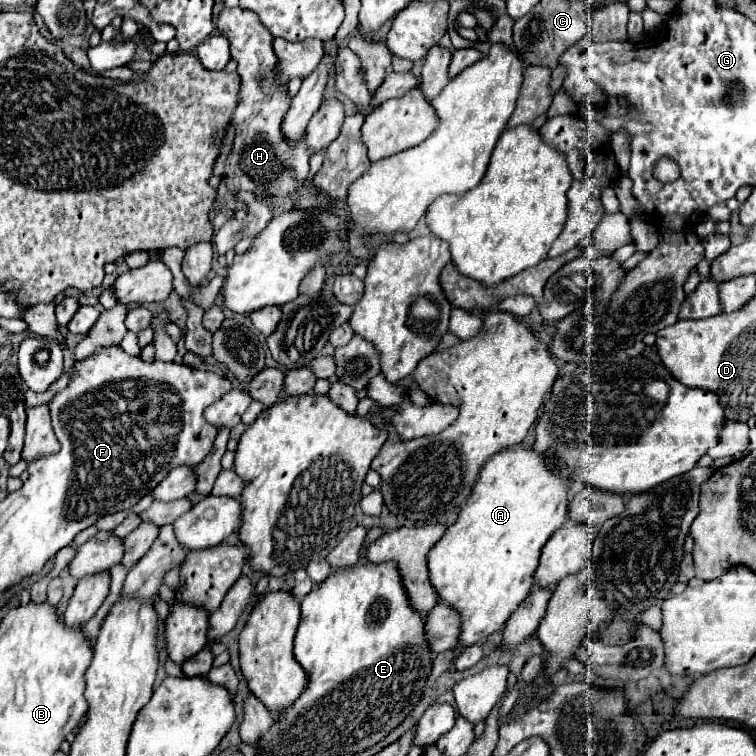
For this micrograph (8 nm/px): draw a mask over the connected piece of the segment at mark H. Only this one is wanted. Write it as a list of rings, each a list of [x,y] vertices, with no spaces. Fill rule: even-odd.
[[[241,7],[224,8],[217,19],[217,29],[229,39],[231,43],[231,57],[239,63],[237,73],[241,75],[241,101],[235,109],[233,127],[237,129],[233,153],[229,155],[225,163],[225,185],[231,191],[253,191],[259,197],[281,197],[281,195],[293,195],[301,189],[307,173],[309,173],[309,155],[311,151],[305,147],[303,139],[299,143],[289,143],[281,135],[281,119],[289,109],[289,95],[287,87],[279,83],[279,77],[275,73],[277,69],[277,57],[273,53],[273,35],[259,23],[257,15],[253,11],[241,9]]]

